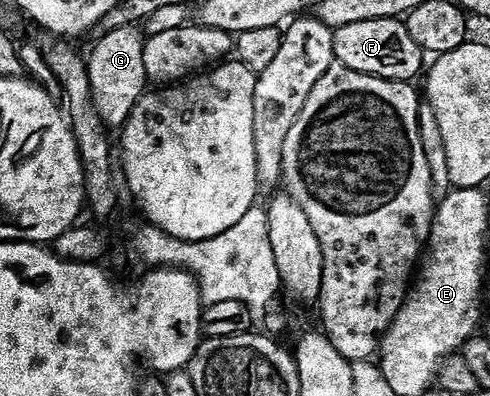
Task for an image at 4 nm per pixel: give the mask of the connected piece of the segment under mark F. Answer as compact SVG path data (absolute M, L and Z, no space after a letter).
M392 16L367 18L367 22L350 22L348 26L334 28L333 58L336 63L363 74L375 74L388 80L412 81L413 75L422 71L423 53L415 38L411 38L404 19Z

